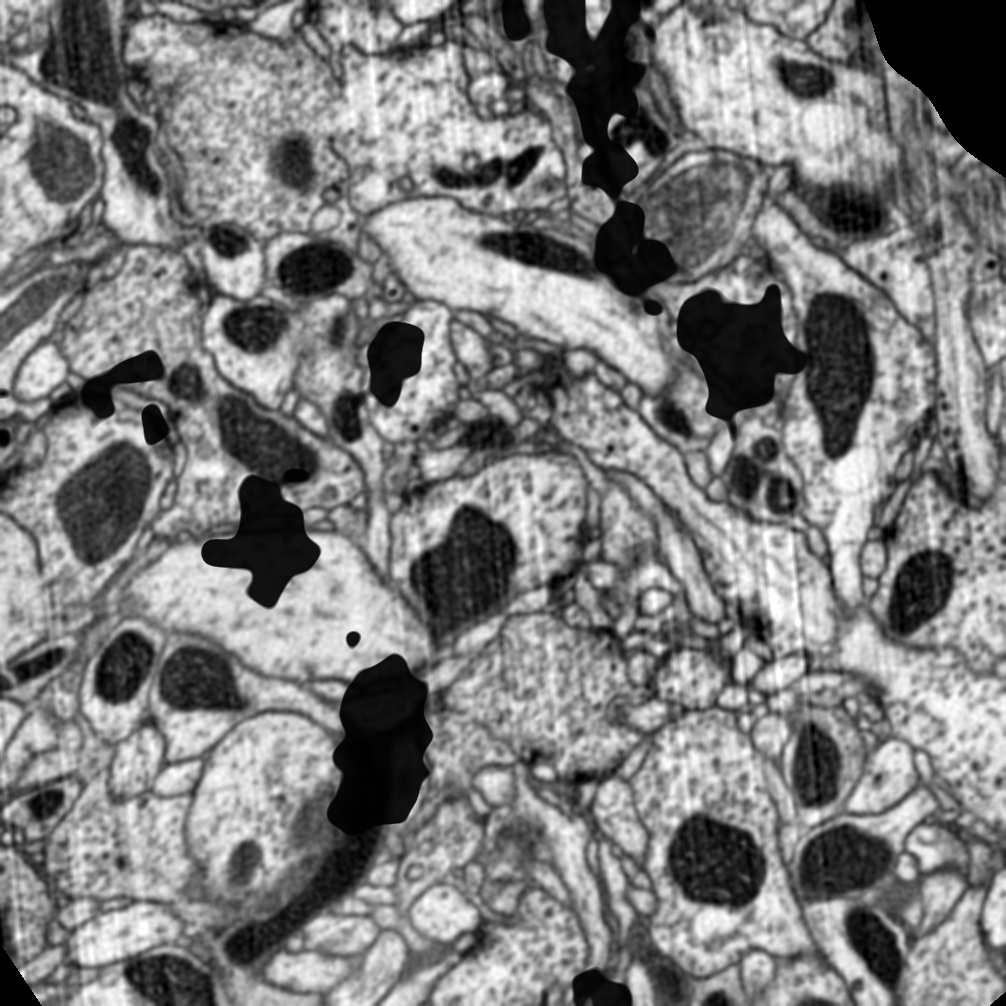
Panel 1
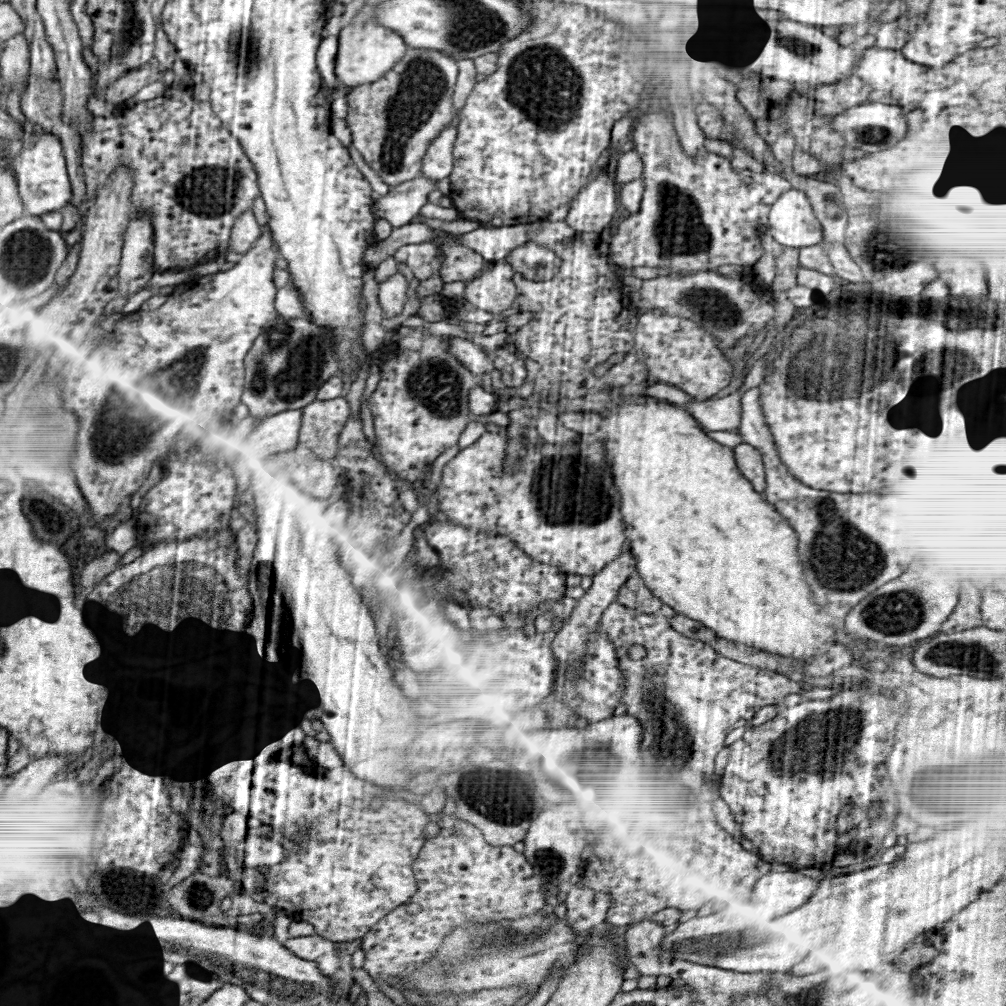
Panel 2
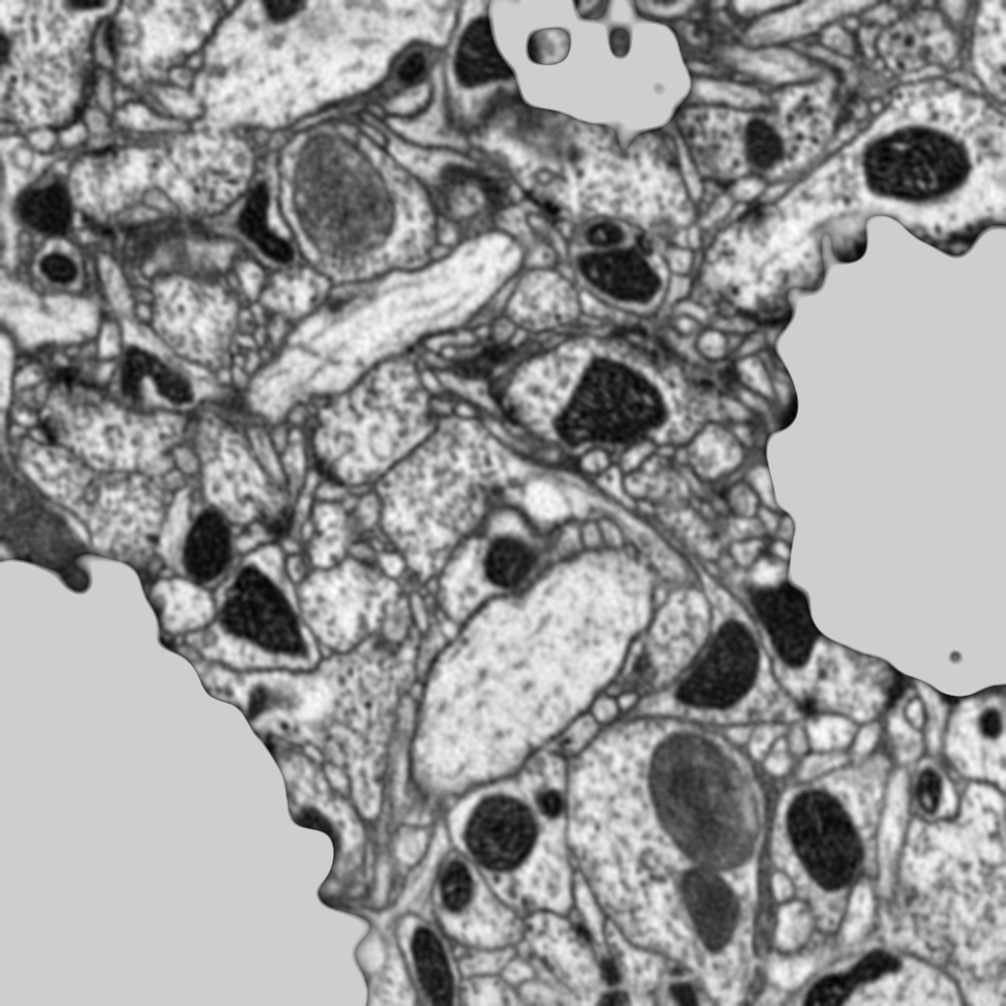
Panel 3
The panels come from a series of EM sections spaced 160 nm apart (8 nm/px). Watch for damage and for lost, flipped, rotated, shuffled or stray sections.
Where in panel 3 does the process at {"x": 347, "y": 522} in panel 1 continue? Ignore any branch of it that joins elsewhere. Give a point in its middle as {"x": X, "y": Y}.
{"x": 430, "y": 642}

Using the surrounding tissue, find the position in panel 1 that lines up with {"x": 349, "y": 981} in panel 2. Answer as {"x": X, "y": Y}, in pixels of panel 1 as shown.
{"x": 327, "y": 29}

